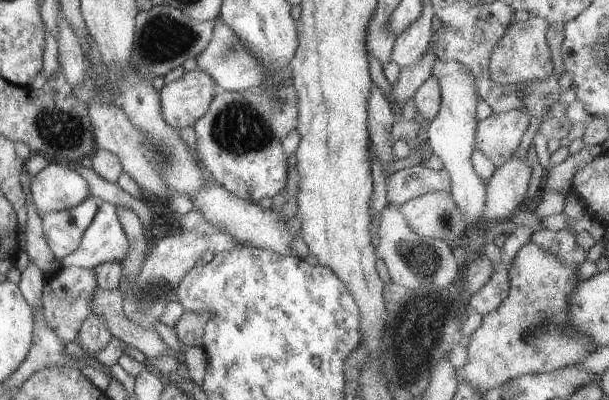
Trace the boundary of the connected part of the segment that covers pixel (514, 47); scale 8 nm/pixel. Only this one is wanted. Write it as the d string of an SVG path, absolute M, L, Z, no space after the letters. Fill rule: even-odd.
M531 16L525 22L512 21L508 29L501 32L500 40L494 45L490 55L489 71L495 83L534 82L546 80L554 72L554 63L548 39L550 23L543 18Z

